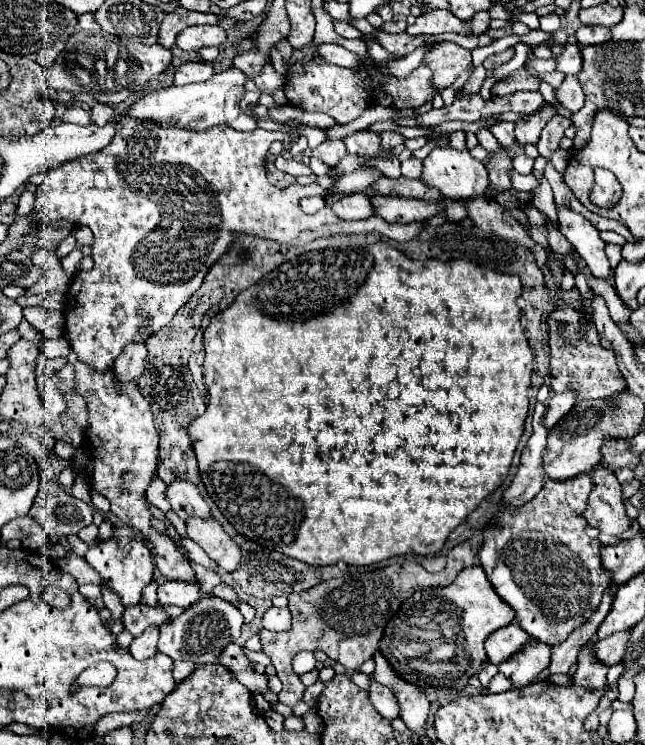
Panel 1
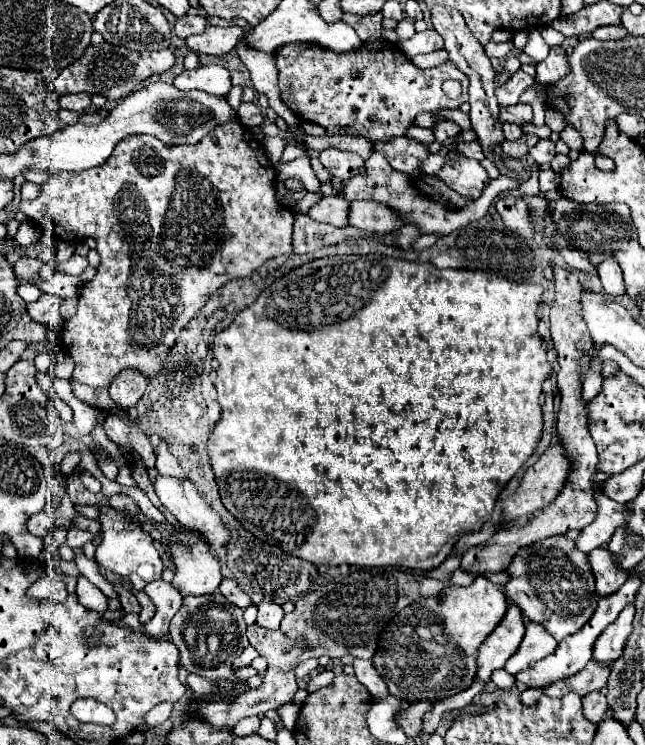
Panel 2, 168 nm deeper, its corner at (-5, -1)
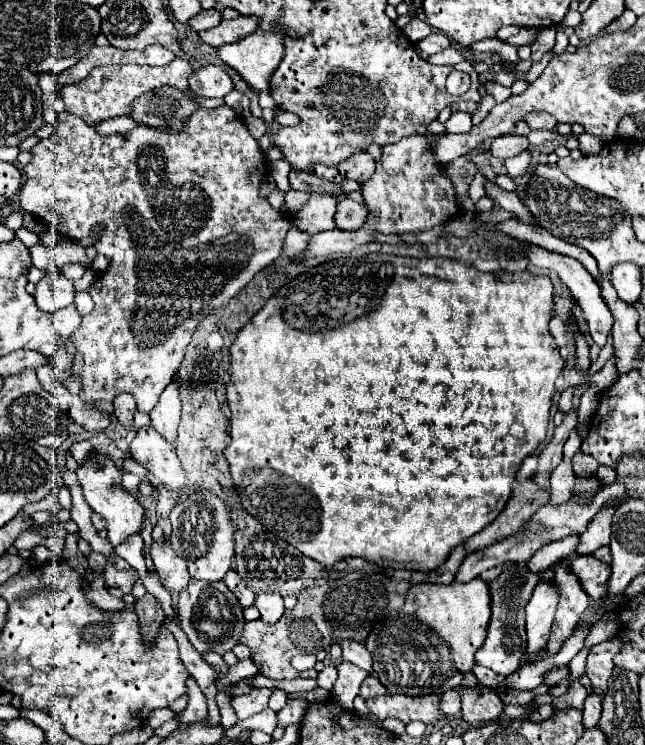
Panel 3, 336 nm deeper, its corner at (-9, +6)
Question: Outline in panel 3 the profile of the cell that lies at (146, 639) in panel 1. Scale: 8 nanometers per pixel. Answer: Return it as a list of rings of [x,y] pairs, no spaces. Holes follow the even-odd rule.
[[[163,537],[163,539],[151,543],[151,559],[157,567],[163,587],[169,593],[173,593],[173,595],[181,593],[187,587],[189,573],[187,573],[185,561],[181,557],[177,557],[177,553],[173,551],[169,537]]]

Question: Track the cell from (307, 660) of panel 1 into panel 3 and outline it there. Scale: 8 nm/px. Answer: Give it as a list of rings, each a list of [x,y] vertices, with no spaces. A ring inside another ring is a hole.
[[[301,653],[301,655],[295,655],[295,657],[291,659],[291,665],[293,665],[297,671],[313,669],[313,665],[315,665],[315,655],[311,655],[311,653]]]

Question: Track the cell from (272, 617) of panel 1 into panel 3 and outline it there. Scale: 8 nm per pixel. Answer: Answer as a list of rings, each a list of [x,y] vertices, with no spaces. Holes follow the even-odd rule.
[[[261,593],[257,595],[255,599],[255,607],[259,609],[261,613],[261,619],[267,621],[267,623],[277,623],[285,611],[283,607],[283,597],[281,595],[275,595],[275,593]]]

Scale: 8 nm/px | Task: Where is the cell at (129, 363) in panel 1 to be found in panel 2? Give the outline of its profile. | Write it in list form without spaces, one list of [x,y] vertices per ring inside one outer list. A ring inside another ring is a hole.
[[[121,370],[119,378],[113,380],[109,386],[109,396],[125,410],[135,408],[139,398],[143,396],[147,388],[147,378],[143,374],[137,374],[137,370]]]

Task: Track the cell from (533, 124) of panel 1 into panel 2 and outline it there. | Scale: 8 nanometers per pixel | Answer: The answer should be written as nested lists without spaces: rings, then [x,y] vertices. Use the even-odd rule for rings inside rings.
[[[525,134],[525,136],[521,136],[519,140],[515,140],[515,142],[503,142],[501,144],[501,150],[507,154],[507,156],[511,156],[511,158],[521,158],[521,156],[525,156],[535,144],[537,144],[537,136],[535,134]]]

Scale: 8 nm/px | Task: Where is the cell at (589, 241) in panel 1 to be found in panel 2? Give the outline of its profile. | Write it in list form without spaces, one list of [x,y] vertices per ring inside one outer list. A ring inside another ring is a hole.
[[[601,262],[601,266],[597,268],[599,272],[599,280],[603,284],[603,290],[607,294],[625,294],[625,284],[623,284],[623,276],[621,276],[621,268],[617,266],[617,262]]]

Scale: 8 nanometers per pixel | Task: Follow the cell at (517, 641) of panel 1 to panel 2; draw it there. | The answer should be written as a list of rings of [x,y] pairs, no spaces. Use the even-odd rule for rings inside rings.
[[[511,604],[507,608],[505,618],[501,620],[501,626],[497,626],[479,646],[479,658],[477,658],[479,680],[489,682],[493,670],[505,666],[505,662],[519,648],[523,634],[525,634],[525,624],[521,610],[515,604]]]

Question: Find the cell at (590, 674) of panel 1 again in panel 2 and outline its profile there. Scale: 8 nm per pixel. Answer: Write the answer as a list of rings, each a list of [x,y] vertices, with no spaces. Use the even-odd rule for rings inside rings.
[[[597,690],[595,694],[587,694],[583,698],[583,714],[591,722],[603,722],[607,708],[609,708],[609,704],[607,704],[607,698],[601,690]]]

